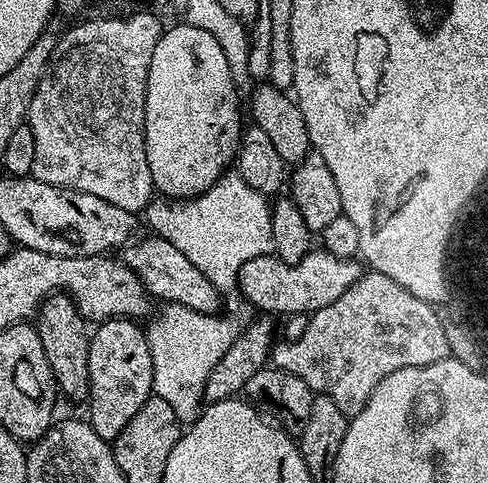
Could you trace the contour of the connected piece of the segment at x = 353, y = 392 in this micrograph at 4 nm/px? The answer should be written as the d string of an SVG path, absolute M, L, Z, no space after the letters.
M374 272L364 273L357 284L349 288L349 292L310 315L309 328L305 328L300 338L282 341L276 341L271 347L270 361L274 369L301 376L301 380L305 380L305 384L309 384L316 394L329 396L329 400L333 400L333 404L337 404L337 408L341 408L349 420L365 408L371 393L393 372L401 368L437 364L451 353L439 311L425 300L413 296L409 288L401 288L397 280L389 280L389 276Z

